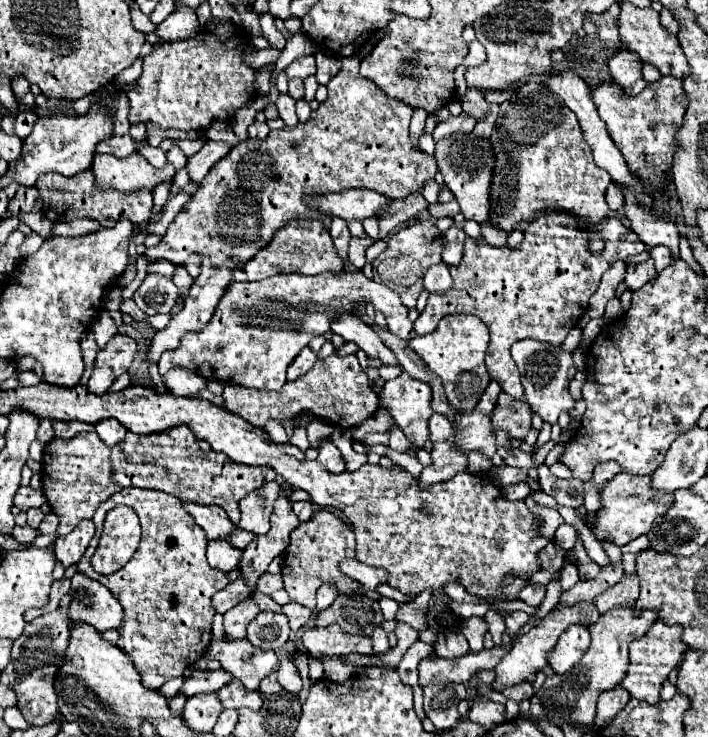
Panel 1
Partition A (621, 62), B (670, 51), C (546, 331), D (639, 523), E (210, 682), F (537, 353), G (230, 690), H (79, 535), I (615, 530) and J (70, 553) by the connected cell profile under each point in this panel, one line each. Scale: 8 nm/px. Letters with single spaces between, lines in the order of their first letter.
A
B
C
D I
E
F
G
H J

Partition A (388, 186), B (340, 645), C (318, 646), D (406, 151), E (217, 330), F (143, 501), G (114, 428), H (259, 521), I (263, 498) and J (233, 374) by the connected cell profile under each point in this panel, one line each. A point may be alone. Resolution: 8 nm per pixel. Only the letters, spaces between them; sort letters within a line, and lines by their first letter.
A D
B C
E J
F
G
H I

